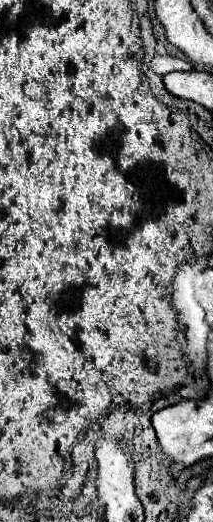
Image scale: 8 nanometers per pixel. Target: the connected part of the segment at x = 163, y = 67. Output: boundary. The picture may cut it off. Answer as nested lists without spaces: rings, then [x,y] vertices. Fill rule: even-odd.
[[[155,55],[151,59],[151,69],[159,75],[167,75],[173,71],[189,71],[193,65],[187,59],[179,59],[179,57],[171,57],[171,55]]]

